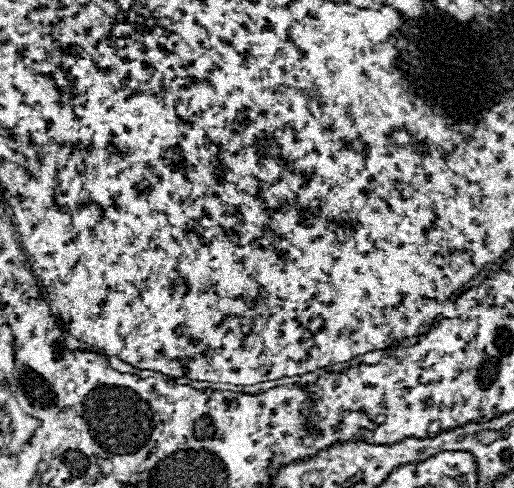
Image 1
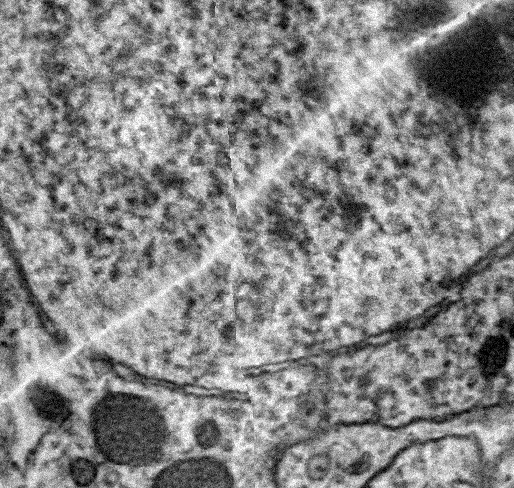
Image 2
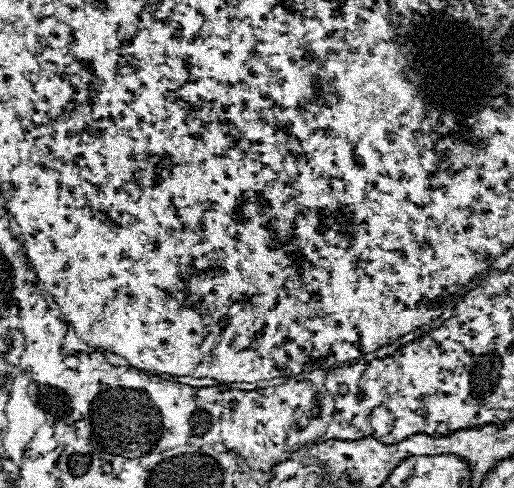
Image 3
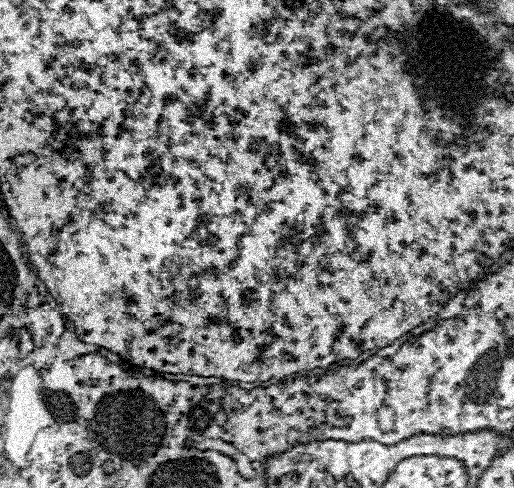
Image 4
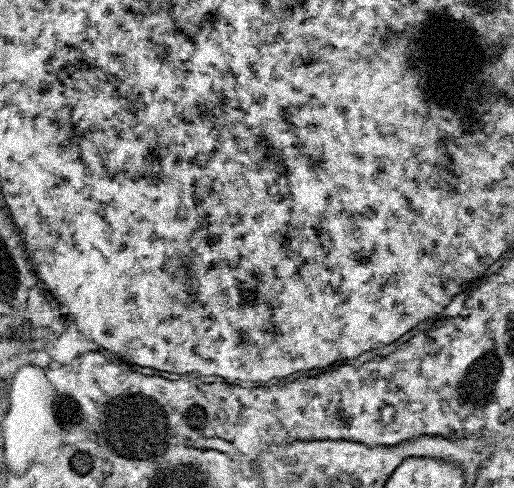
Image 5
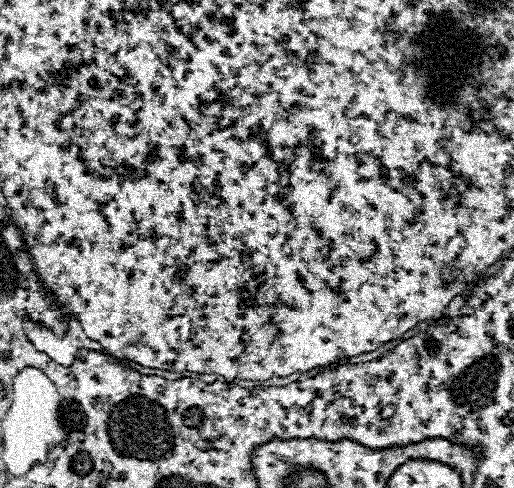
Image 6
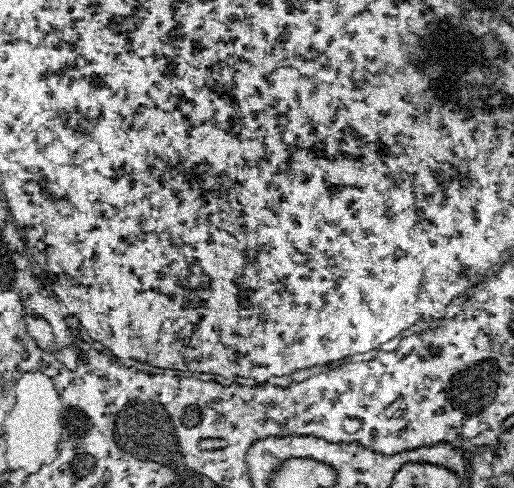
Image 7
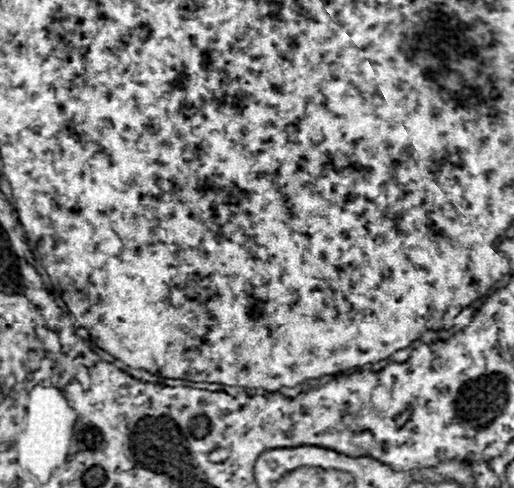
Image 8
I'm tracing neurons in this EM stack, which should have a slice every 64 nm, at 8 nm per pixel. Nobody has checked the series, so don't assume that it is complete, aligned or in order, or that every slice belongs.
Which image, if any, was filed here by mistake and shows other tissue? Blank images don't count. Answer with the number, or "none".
none

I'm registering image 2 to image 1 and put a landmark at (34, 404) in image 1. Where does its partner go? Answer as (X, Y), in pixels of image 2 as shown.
(39, 412)

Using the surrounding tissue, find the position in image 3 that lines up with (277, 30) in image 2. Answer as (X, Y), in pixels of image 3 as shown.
(282, 38)

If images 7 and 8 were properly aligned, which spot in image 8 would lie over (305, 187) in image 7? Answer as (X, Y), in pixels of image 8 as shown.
(315, 198)

